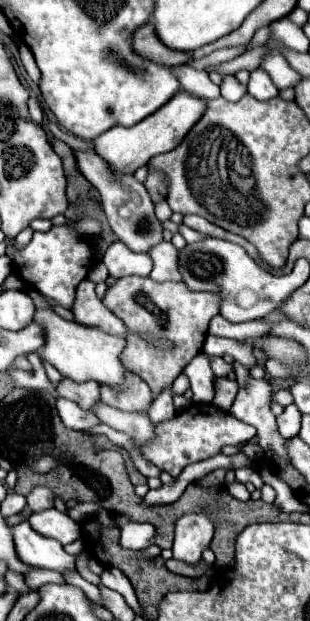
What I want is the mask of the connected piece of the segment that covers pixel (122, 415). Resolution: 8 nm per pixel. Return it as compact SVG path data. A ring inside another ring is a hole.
M101 400L93 406L93 412L103 424L109 424L121 432L129 432L129 436L133 436L137 442L147 442L153 438L153 424L147 412L123 412L119 408L107 406Z

